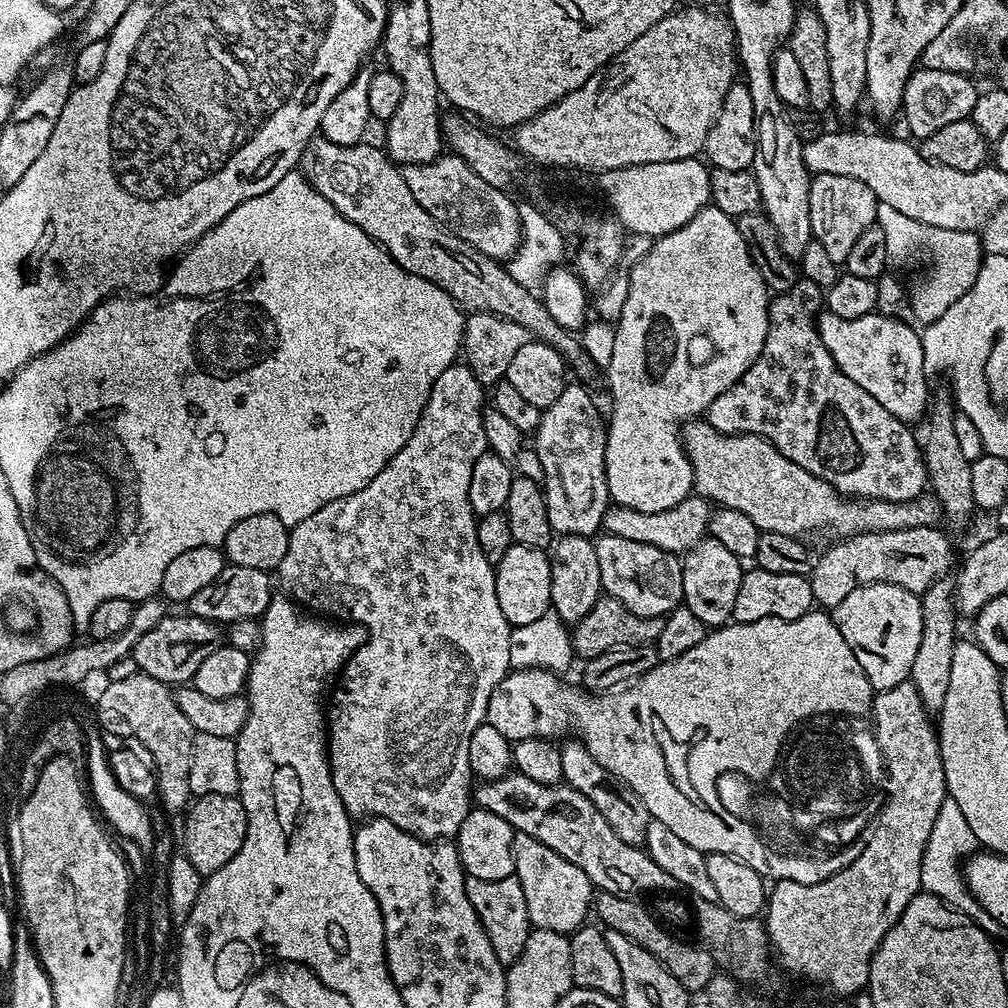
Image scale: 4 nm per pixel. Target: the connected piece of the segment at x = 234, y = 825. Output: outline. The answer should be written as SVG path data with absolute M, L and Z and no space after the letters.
M210 794L191 801L184 820L184 848L182 855L190 858L194 870L202 874L217 872L238 850L246 838L248 819L239 795Z

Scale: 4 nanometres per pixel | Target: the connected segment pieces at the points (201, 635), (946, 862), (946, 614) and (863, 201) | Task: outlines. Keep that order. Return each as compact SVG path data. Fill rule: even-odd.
M166 614L162 622L154 626L154 630L142 634L142 638L132 647L130 657L139 671L145 672L150 678L158 678L158 682L169 686L187 685L198 666L202 666L202 661L222 647L221 625L191 614L183 615Z
M945 797L942 806L939 807L938 818L934 818L934 826L930 830L930 838L926 838L926 850L922 854L920 886L923 891L930 893L931 896L937 896L939 900L944 901L948 907L972 917L985 932L992 934L998 928L996 920L990 918L990 914L984 912L980 903L968 891L967 884L964 883L962 861L973 855L977 848L974 830L970 830L970 825L966 823L965 815L963 815L955 800Z
M941 578L933 582L923 592L920 605L922 606L922 642L918 642L918 655L914 658L910 683L918 690L924 707L929 713L936 714L946 701L946 690L950 679L950 660L958 641L958 635L956 635L958 613L953 581Z
M842 174L813 175L810 182L812 239L822 242L830 258L834 258L838 266L843 265L854 242L858 242L868 227L876 223L877 203L874 190L870 190L866 182L858 182L858 178L846 178Z

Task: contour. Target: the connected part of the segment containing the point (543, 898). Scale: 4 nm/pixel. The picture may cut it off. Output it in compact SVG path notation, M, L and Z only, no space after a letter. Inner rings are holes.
M516 832L512 837L512 849L514 850L514 862L516 870L514 875L518 882L522 882L522 894L526 894L526 910L528 911L528 923L532 928L541 928L542 930L554 930L571 934L585 923L584 920L590 916L590 909L594 904L593 884L573 862L556 853L550 846L544 845L529 834Z

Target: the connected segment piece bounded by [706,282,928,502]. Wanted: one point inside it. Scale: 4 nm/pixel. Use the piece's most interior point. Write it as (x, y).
(794, 395)

